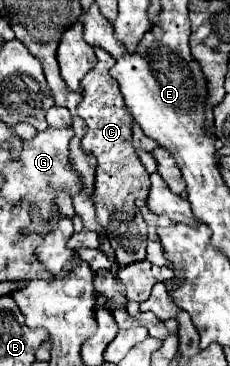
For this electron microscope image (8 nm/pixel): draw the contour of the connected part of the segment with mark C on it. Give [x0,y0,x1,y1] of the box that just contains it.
[78,48,150,268]

